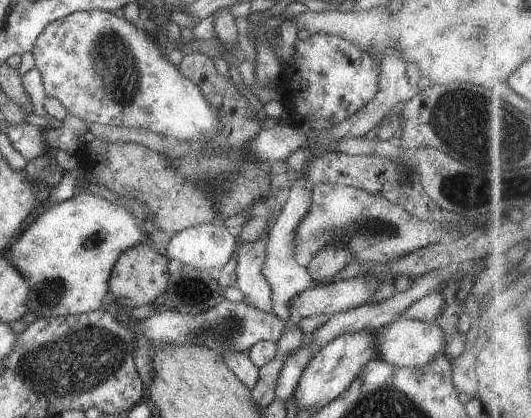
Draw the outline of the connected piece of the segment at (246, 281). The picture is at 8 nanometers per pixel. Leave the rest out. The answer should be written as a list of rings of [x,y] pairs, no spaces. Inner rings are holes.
[[[267,237],[254,243],[241,243],[237,250],[238,266],[235,286],[244,295],[245,302],[264,313],[272,313],[272,291],[262,275],[262,263],[266,259]]]

